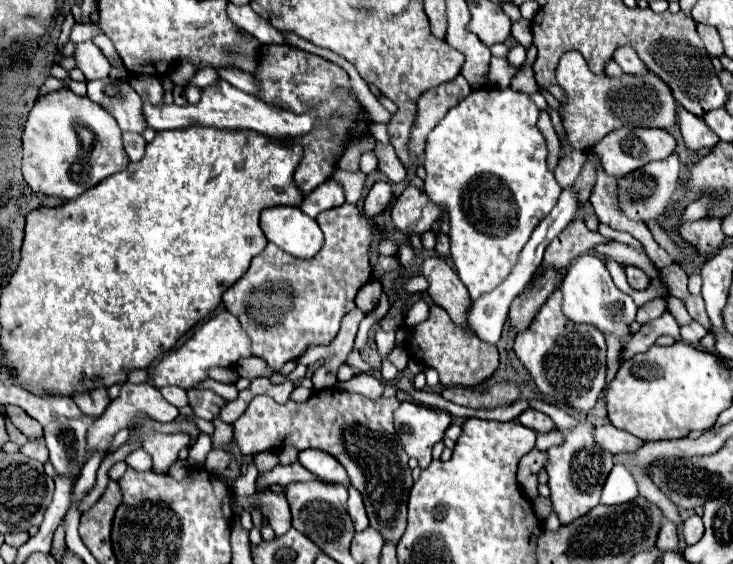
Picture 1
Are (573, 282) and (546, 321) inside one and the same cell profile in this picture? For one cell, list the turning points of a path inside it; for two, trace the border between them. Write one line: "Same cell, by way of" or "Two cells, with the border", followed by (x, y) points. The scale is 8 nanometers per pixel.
Two cells, with the border (559, 288), (563, 293), (563, 314), (567, 316), (569, 320), (583, 324), (595, 325), (604, 335)

